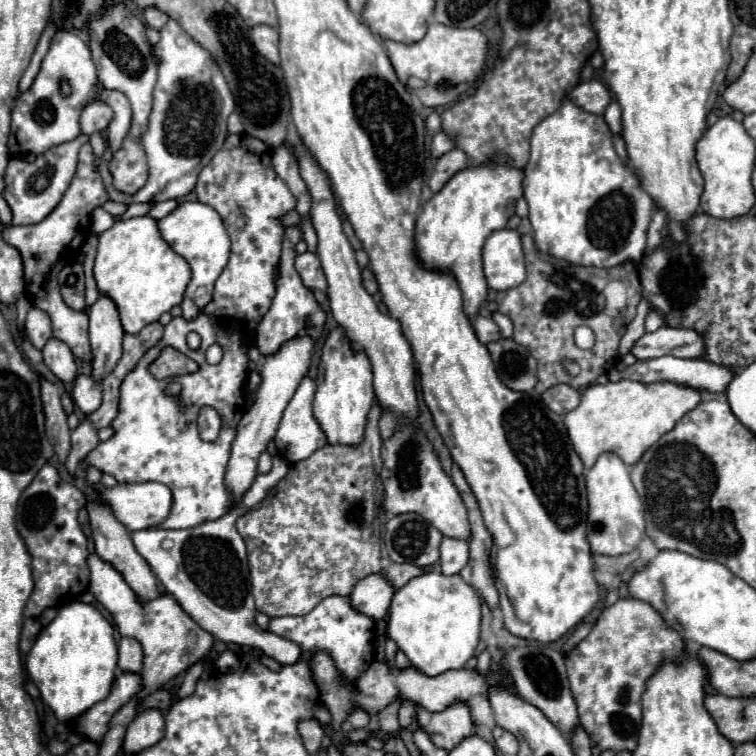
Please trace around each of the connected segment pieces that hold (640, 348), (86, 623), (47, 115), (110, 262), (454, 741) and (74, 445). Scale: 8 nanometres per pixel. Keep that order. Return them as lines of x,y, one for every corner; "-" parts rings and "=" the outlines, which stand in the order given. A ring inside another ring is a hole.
659,328
657,332
643,334
631,348
631,354
639,360
659,358
673,354
679,358
697,358
703,354
703,338
693,330
=
73,602
59,610
55,620
37,636
25,668
37,684
41,700
55,712
61,722
69,722
109,696
117,666
117,644
113,626
103,614
85,602
=
59,30
51,42
47,56
41,62
41,70
27,92
23,92
13,108
11,122
11,142
9,152
13,156
27,156
47,152
59,142
69,142
79,136
79,114
81,110
97,98
99,82
97,68
91,58
89,46
69,30
-
67,80
71,84
71,96
59,94
59,82
=
141,216
117,220
109,230
99,234
93,276
99,294
109,296
117,304
123,330
137,334
147,324
157,322
163,312
181,304
185,286
191,280
191,268
165,244
157,230
157,220
=
453,704
443,712
427,712
417,708
419,726
431,736
433,744
443,750
453,750
461,740
473,734
473,720
469,714
469,706
=
83,420
71,434
71,452
67,454
65,460
65,470
69,476
75,474
77,464
99,444
97,430
91,426
89,420

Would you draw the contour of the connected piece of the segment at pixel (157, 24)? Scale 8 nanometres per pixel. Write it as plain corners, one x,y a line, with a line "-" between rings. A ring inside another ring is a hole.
145,8
143,18
145,18
145,22
147,22
151,28
155,28
155,30
161,30
161,28
165,26
165,22
169,20
169,16
167,16
165,12
161,12
159,8

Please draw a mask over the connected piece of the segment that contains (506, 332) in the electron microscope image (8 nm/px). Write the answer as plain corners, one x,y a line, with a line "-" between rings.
493,312
493,320
499,326
501,336
503,338
511,338
511,334
513,334
513,322
505,314
501,314
501,312

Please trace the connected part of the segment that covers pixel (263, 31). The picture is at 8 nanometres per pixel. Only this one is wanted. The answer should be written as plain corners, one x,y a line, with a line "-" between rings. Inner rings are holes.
255,26
251,28
251,40
269,62
279,64
279,32
271,26

